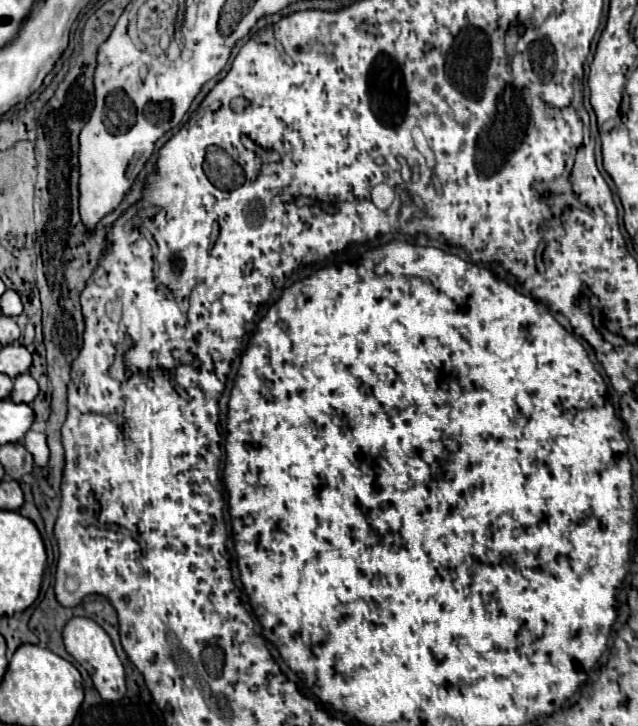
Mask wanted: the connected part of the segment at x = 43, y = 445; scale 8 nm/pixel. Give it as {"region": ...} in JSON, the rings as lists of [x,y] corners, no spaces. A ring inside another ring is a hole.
{"region":[[[32,429],[24,437],[24,445],[34,455],[36,467],[46,467],[48,465],[50,449],[48,449],[48,443],[46,441],[48,441],[46,439],[46,433],[38,433],[38,431],[32,431]]]}

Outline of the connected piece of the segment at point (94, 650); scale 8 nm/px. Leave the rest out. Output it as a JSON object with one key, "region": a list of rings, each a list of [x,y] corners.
{"region":[[[72,617],[64,627],[64,645],[66,651],[90,673],[92,683],[100,693],[100,697],[104,697],[104,701],[120,701],[120,697],[126,695],[124,665],[120,663],[108,633],[98,623],[86,617]]]}

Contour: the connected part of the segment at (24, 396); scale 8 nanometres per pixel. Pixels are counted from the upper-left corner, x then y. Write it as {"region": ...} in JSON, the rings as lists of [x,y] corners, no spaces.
{"region":[[[22,373],[14,379],[14,389],[10,399],[14,403],[32,403],[38,395],[38,383],[32,379],[30,373]]]}

